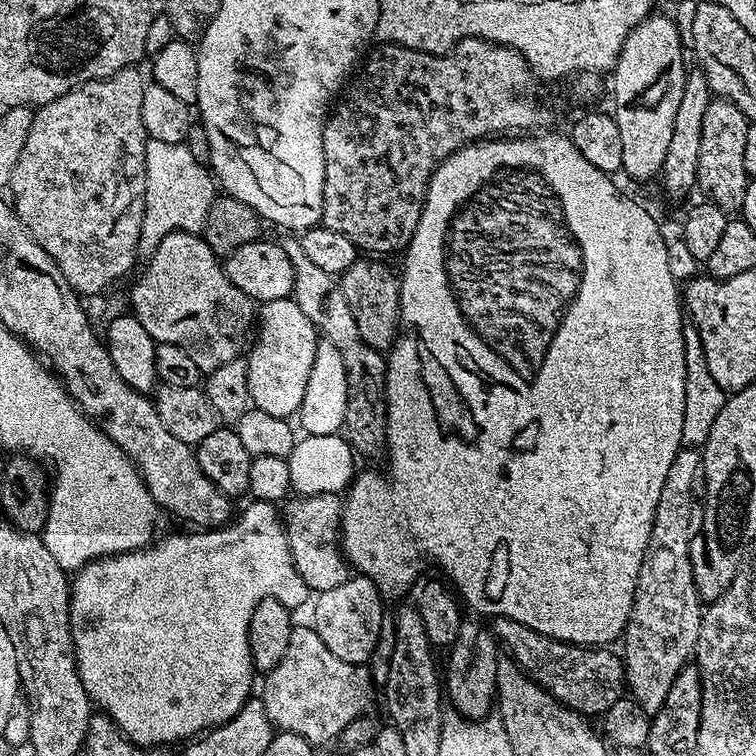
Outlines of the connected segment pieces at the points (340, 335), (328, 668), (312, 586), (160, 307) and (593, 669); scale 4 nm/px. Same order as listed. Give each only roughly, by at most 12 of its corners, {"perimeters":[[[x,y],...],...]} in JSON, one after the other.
{"perimeters":[[[299,239],[292,296],[346,366],[346,439],[381,459],[388,442],[388,361],[362,342],[339,279]],[[311,626],[263,677],[273,729],[314,746],[365,715],[374,683]],[[297,495],[283,505],[292,565],[313,593],[350,575],[344,500]],[[171,232],[131,315],[207,374],[245,351],[254,302],[194,232]],[[491,621],[516,665],[559,704],[603,717],[625,695],[608,646]]]}

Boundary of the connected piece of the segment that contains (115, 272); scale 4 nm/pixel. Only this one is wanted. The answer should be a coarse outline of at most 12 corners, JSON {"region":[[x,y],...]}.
{"region":[[139,67],[35,109],[14,207],[87,298],[136,264]]}

